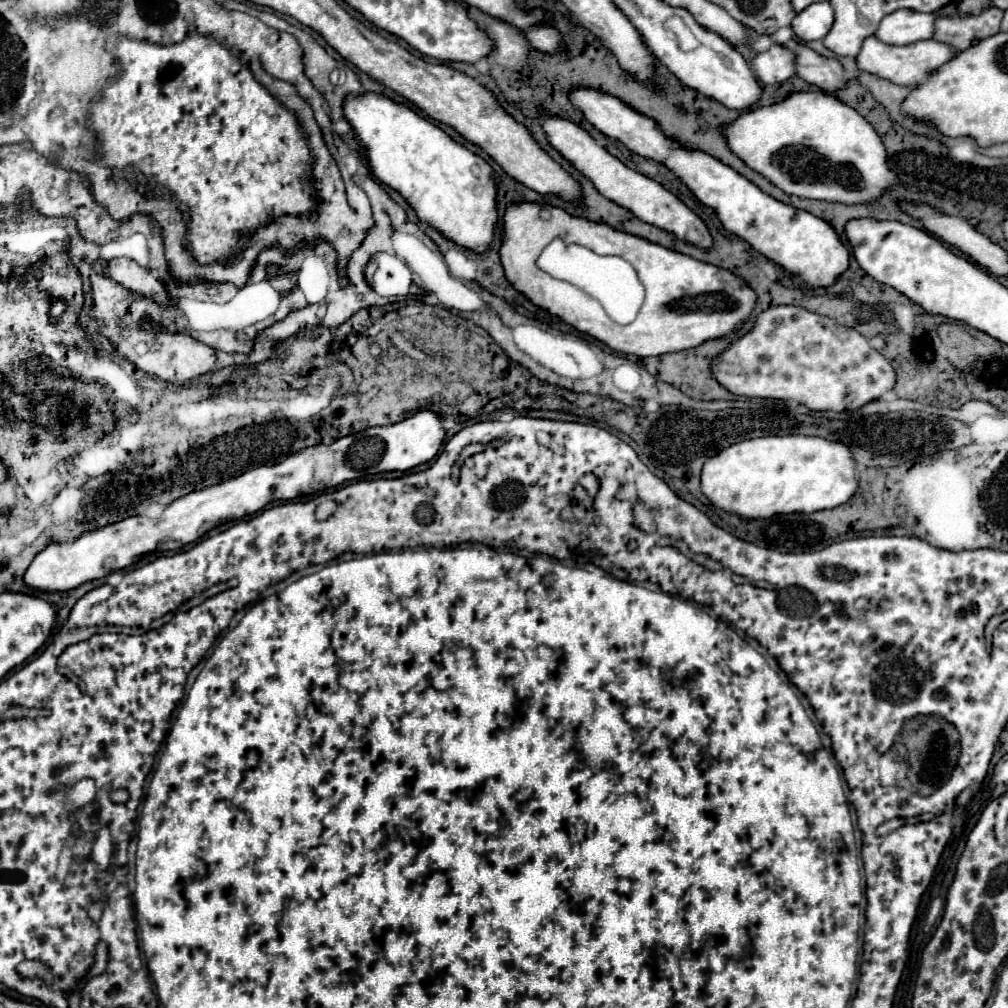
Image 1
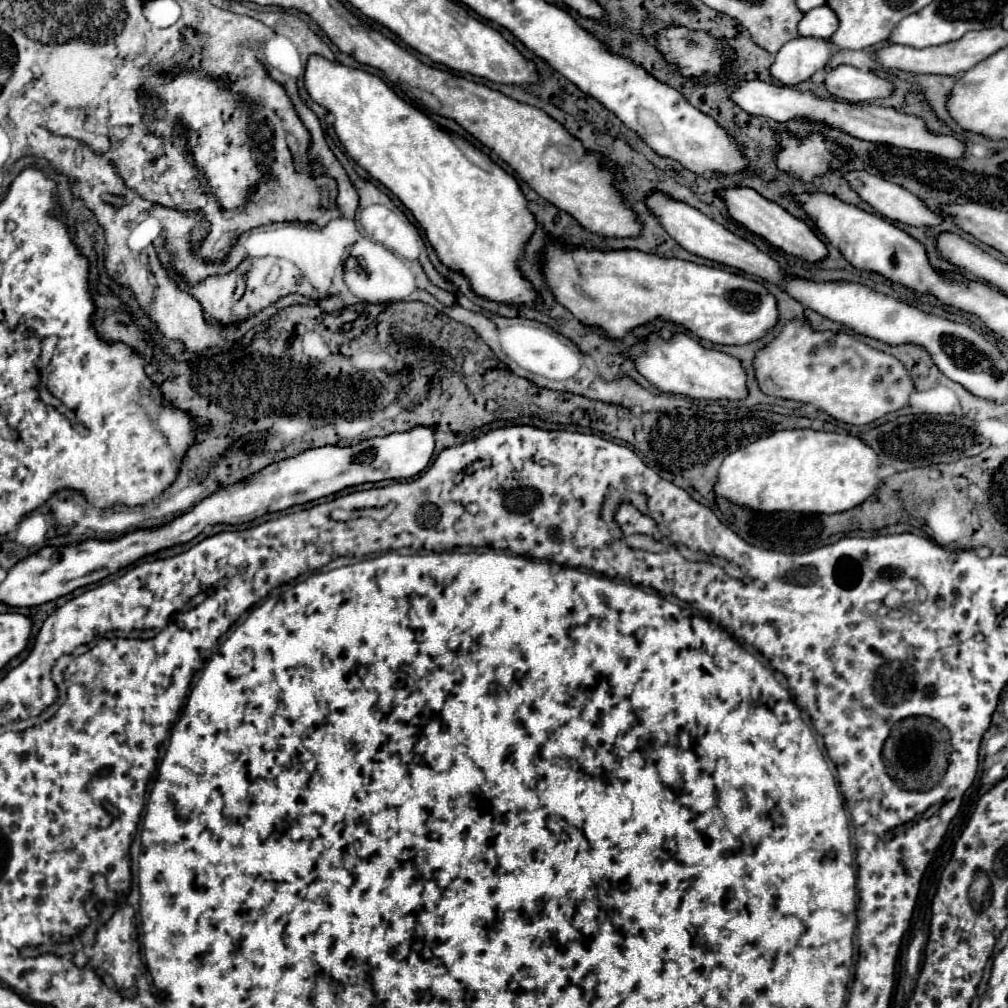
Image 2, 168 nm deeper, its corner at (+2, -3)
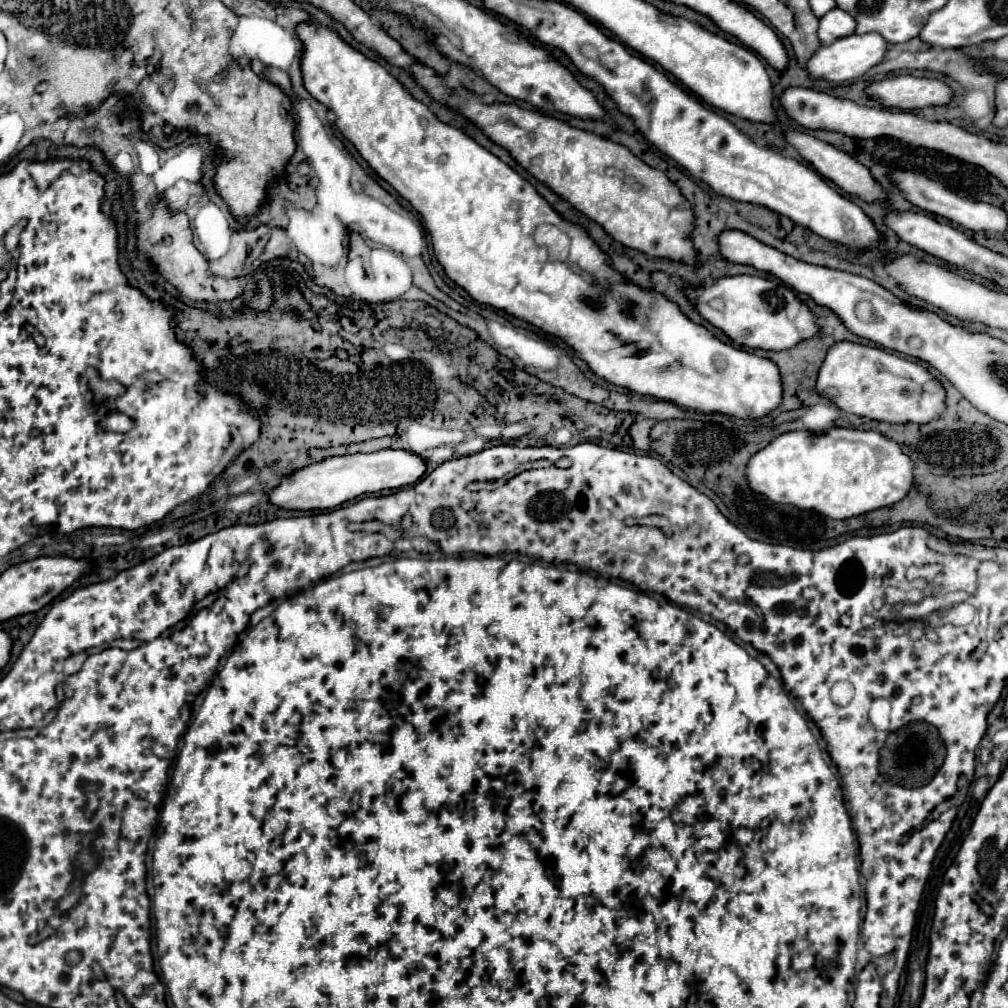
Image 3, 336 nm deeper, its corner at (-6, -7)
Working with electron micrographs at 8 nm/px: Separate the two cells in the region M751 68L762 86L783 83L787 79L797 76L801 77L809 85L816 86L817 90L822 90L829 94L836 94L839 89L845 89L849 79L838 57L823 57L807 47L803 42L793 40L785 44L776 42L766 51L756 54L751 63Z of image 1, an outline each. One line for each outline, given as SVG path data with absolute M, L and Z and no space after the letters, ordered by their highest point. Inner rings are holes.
M790 40L785 46L797 53L797 77L829 94L846 88L849 77L838 57L823 57L801 41Z
M775 43L766 51L756 54L751 63L756 79L762 86L783 83L796 76L796 51L789 50L785 44Z

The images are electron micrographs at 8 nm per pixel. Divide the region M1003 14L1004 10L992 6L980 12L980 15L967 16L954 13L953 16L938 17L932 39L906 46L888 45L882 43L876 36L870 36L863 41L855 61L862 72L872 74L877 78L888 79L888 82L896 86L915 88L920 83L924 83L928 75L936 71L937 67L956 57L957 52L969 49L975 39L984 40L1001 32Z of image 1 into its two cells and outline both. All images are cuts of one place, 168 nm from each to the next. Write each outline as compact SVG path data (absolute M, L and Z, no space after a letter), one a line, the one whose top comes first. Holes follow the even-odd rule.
M992 6L980 15L967 16L953 14L953 16L938 17L935 22L933 38L947 43L955 52L962 52L971 47L975 39L987 39L1001 32L1001 21L1004 10Z
M870 36L863 41L855 61L862 72L872 74L877 78L888 79L888 82L894 83L896 86L915 88L920 83L924 83L928 75L936 71L937 67L948 63L948 60L952 60L956 55L957 52L952 50L947 43L936 41L934 38L918 41L912 45L896 46L882 43L876 36Z

